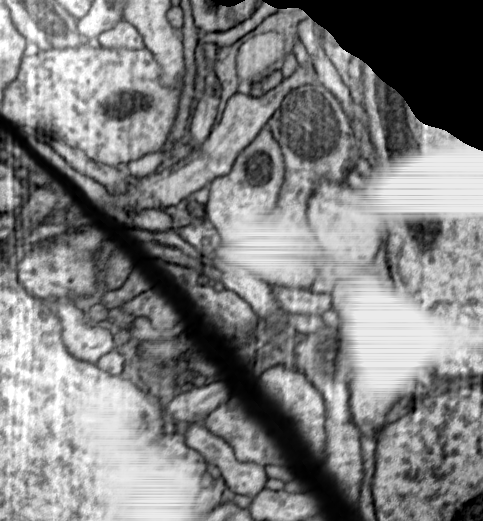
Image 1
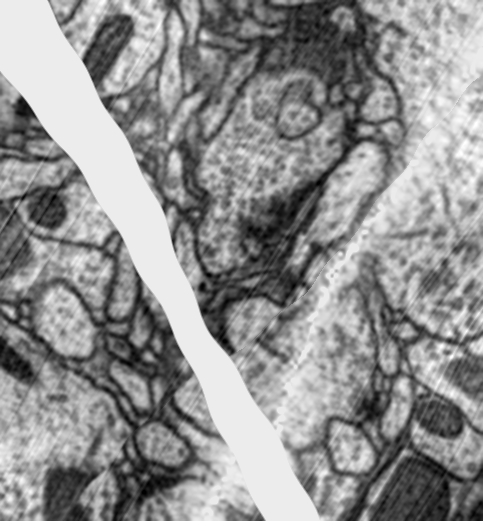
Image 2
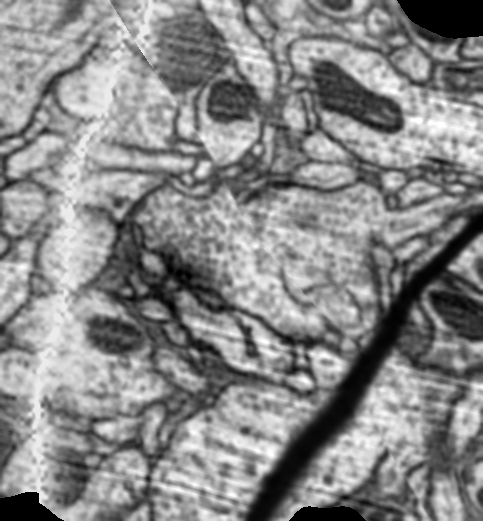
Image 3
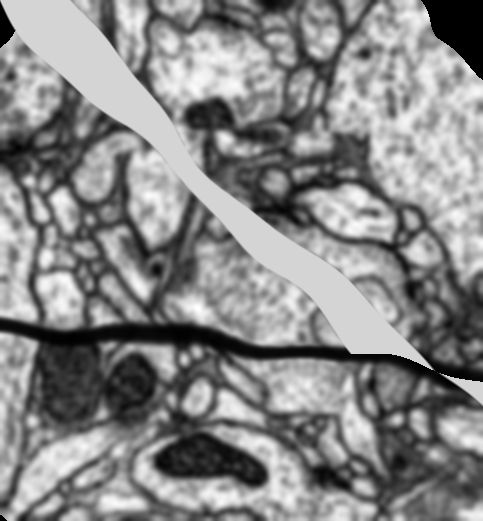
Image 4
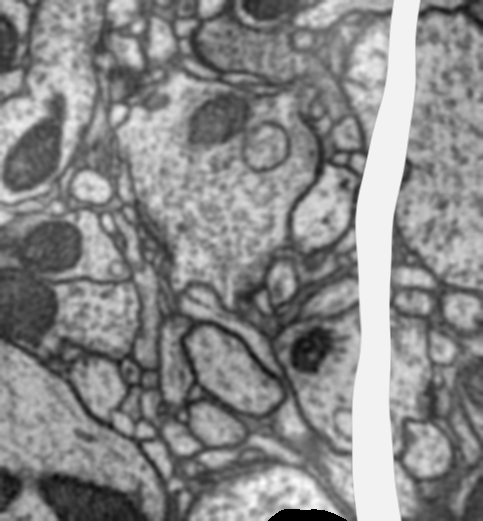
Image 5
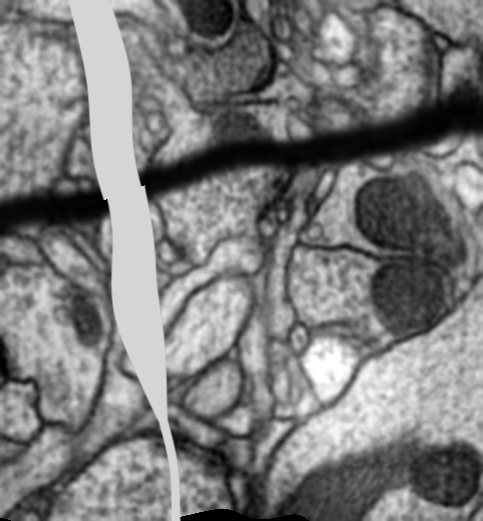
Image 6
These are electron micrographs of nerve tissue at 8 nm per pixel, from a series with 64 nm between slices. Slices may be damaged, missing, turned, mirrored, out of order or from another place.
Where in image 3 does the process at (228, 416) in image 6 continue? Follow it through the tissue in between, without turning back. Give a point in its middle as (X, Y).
(40, 152)

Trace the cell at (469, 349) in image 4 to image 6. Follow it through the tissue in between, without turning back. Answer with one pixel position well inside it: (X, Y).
(177, 46)

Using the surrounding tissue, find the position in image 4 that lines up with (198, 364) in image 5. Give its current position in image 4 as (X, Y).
(138, 227)

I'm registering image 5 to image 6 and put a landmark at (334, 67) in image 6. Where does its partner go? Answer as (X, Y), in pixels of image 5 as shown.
(126, 36)

